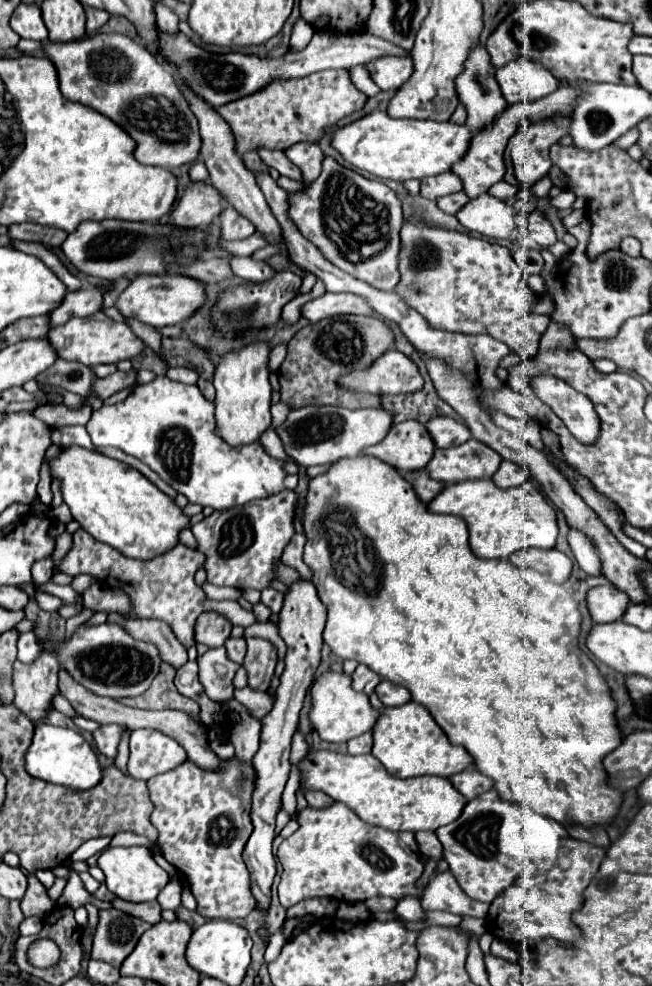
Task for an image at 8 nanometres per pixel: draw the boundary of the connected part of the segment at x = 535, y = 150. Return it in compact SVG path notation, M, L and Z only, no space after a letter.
M553 117L547 123L521 127L513 137L511 161L515 169L515 177L521 185L533 187L539 179L543 179L551 169L549 147L557 143L563 135L567 135L571 119Z

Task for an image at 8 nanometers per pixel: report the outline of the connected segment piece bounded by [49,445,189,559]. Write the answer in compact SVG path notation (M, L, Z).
M63 447L49 459L49 473L51 479L61 483L63 501L69 505L71 515L81 529L97 541L123 551L123 555L127 555L129 549L129 557L133 559L153 559L155 555L169 551L179 541L177 531L189 525L189 517L183 515L175 501L161 493L137 469L85 447Z

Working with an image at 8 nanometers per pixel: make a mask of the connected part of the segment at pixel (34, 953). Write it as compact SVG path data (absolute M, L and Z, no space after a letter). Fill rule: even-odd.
M37 939L27 949L27 959L35 967L55 967L59 963L61 951L51 939Z

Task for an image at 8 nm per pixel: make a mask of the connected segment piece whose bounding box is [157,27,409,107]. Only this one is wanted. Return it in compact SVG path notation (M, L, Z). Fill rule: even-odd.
M157 27L157 53L173 63L177 67L179 77L185 81L185 85L201 99L205 99L211 107L219 107L231 101L237 101L241 97L253 95L261 91L263 87L271 85L273 81L287 81L287 79L301 79L317 71L325 69L351 69L355 65L367 63L371 59L383 57L383 55L409 55L403 49L395 47L393 43L387 43L385 39L379 39L371 33L355 33L355 35L333 35L331 31L315 31L311 43L305 51L293 53L279 59L261 59L255 55L243 55L237 51L231 53L211 53L203 47L195 45L187 35L179 33L165 33Z

